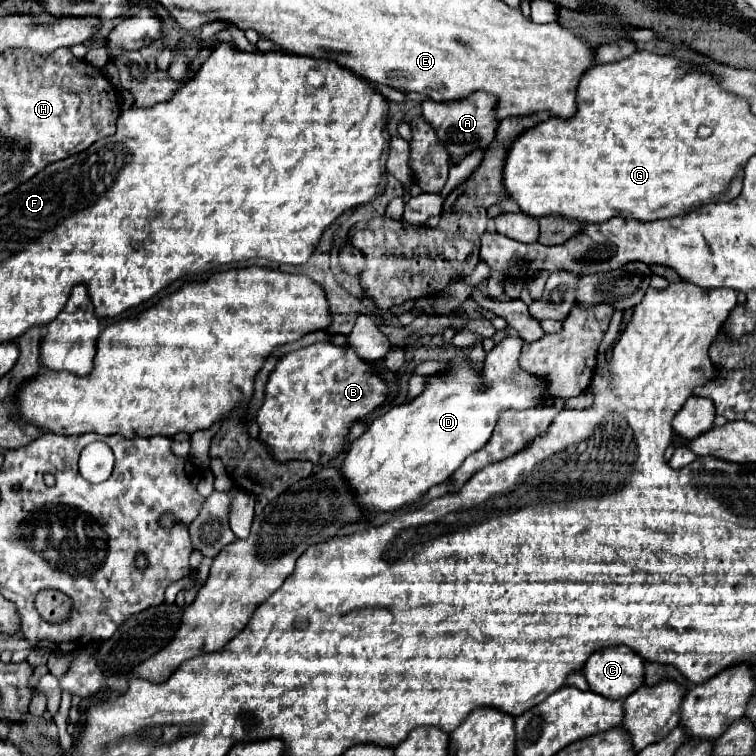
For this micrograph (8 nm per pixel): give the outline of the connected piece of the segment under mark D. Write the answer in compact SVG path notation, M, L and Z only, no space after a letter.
M505 337L497 347L493 347L487 353L483 373L475 373L469 367L467 355L459 351L457 357L449 361L449 369L445 373L427 379L425 391L419 397L389 409L385 415L375 419L359 439L351 443L339 471L341 475L345 475L349 487L357 491L357 499L361 507L365 507L365 511L369 511L373 519L379 513L391 513L401 507L417 503L433 485L439 485L449 475L453 475L467 455L481 449L489 441L493 427L497 423L497 413L509 409L517 409L517 411L531 409L541 403L545 395L545 383L543 379L519 369L521 345L523 341L519 337Z

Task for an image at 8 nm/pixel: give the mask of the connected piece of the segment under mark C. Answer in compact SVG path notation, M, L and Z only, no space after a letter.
M625 645L607 647L595 653L585 669L591 691L607 699L625 699L645 685L643 659Z

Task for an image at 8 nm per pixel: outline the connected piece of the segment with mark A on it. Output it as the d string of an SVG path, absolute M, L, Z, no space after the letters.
M475 91L475 95L471 95L469 99L459 99L453 103L437 103L433 99L423 99L421 107L423 107L423 117L433 125L433 129L437 131L437 137L453 157L467 155L477 149L487 151L497 135L497 125L499 125L495 115L497 99L493 99L493 95Z

